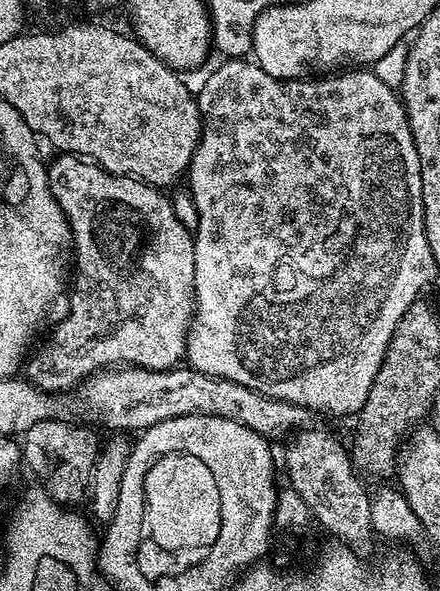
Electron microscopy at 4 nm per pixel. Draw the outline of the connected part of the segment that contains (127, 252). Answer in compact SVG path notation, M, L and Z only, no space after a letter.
M61 153L56 157L58 159L54 163L50 162L47 167L49 188L59 205L59 209L63 209L69 222L69 228L73 234L73 253L75 256L75 270L71 275L69 293L69 312L62 323L57 324L48 332L47 338L49 340L45 344L42 342L32 352L31 358L24 364L24 374L29 382L38 387L40 391L69 393L76 389L84 379L88 379L90 375L112 368L114 365L132 365L152 371L168 371L178 366L185 359L185 337L189 333L189 324L193 322L193 308L197 306L195 301L194 232L188 231L179 221L179 217L175 217L175 209L170 196L164 190L153 187L142 179L135 179L132 175L113 175L110 171L104 171L97 163L80 155Z

